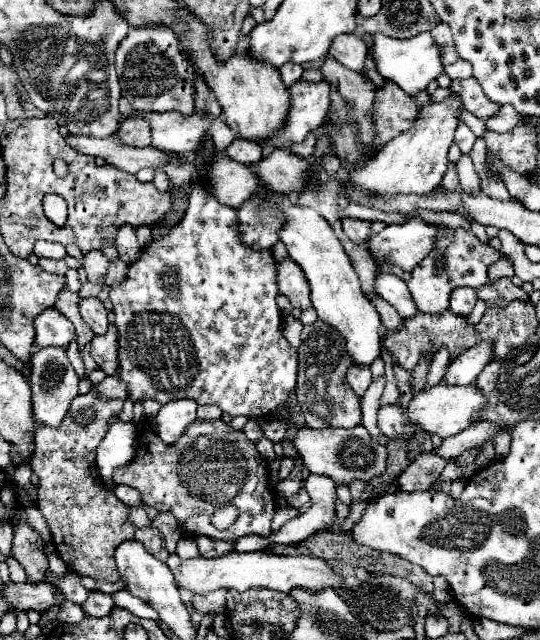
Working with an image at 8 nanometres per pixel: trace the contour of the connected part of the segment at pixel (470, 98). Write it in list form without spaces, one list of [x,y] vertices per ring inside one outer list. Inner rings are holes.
[[[475,77],[451,81],[449,89],[461,99],[463,107],[479,119],[489,119],[489,115],[495,115],[495,111],[499,109],[499,105],[495,105],[491,99],[485,97],[485,93],[481,91]]]

